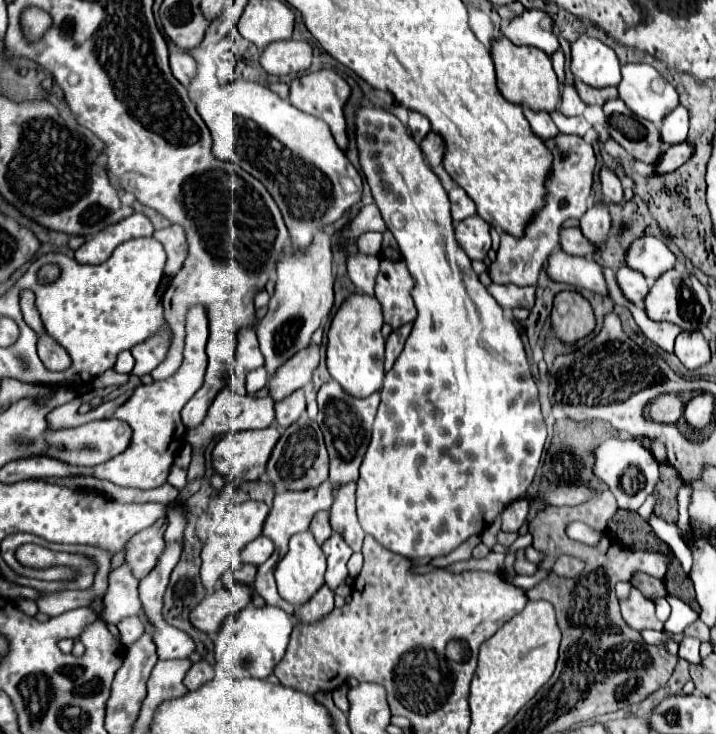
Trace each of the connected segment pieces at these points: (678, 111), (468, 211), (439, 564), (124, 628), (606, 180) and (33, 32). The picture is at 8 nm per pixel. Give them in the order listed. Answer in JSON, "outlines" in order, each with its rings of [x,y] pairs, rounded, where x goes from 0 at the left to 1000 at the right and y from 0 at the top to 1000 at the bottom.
{"outlines":[[[[947,143],[925,168],[922,184],[927,184],[930,195],[953,195],[961,187],[961,151]]],[[[631,255],[626,268],[628,268],[628,279],[631,279],[631,301],[634,301],[634,307],[642,304],[642,298],[665,293],[665,279],[659,277],[659,271],[651,266],[648,257]]],[[[670,729],[654,734],[651,740],[645,740],[645,743],[642,743],[637,751],[631,751],[628,756],[615,759],[615,762],[603,762],[601,770],[609,772],[609,775],[620,775],[620,772],[626,772],[626,770],[631,770],[631,767],[637,767],[637,764],[654,764],[654,762],[659,759],[659,748],[662,748],[668,740],[670,740]]],[[[179,841],[179,843],[173,843],[173,849],[168,849],[165,857],[168,857],[168,871],[170,871],[173,881],[182,881],[182,879],[184,879],[187,873],[193,873],[196,865],[204,860],[201,851],[198,851],[198,846],[196,846],[193,841]]],[[[841,228],[838,236],[838,249],[841,249],[841,263],[849,277],[863,277],[869,274],[869,249],[860,236],[855,236],[849,228]]],[[[39,12],[39,15],[31,20],[31,31],[36,34],[34,42],[36,42],[36,48],[42,48],[42,53],[45,53],[45,50],[53,53],[53,50],[70,37],[67,20],[61,20],[61,15],[56,15],[56,12]]]]}

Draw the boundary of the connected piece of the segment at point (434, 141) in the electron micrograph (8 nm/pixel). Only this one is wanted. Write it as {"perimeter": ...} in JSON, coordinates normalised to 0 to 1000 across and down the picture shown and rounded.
{"perimeter":[[[601,178],[595,184],[595,189],[589,192],[589,206],[598,214],[601,225],[612,228],[617,222],[620,208],[623,208],[623,195],[620,195],[620,189],[615,189],[615,184],[609,178]]]}

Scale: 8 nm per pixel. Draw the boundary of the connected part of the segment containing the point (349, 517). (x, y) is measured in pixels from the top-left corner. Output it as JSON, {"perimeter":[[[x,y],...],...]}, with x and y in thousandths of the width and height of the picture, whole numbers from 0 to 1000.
{"perimeter":[[[486,658],[472,666],[466,688],[461,693],[461,718],[464,718],[464,723],[469,723],[472,729],[480,732],[480,737],[486,740],[486,745],[492,751],[503,751],[508,723],[497,707],[494,669],[497,669],[494,658]]]}

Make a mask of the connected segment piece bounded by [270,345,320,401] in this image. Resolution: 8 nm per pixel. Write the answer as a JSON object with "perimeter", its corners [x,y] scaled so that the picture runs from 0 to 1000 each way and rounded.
{"perimeter":[[[430,470],[427,475],[419,475],[391,505],[385,505],[385,516],[377,519],[377,541],[383,546],[391,546],[411,535],[413,530],[422,530],[436,519],[436,511],[447,495],[447,470]]]}

